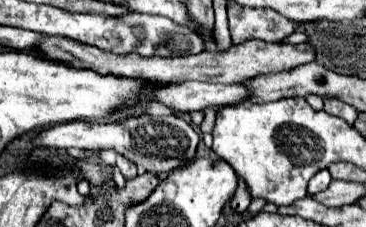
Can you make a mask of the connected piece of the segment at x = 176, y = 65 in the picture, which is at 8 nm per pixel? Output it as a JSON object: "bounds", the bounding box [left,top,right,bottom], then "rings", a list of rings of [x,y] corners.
{"bounds":[36,36,316,84],"rings":[[[44,36],[42,48],[36,50],[44,58],[52,58],[56,62],[72,64],[74,68],[90,68],[98,74],[112,74],[112,76],[124,76],[124,78],[148,78],[156,84],[176,84],[184,80],[200,80],[200,82],[220,82],[220,84],[238,84],[246,82],[248,78],[256,78],[262,74],[276,74],[286,72],[296,66],[308,64],[316,60],[316,50],[310,44],[268,44],[262,40],[248,40],[238,46],[230,46],[228,52],[200,52],[196,56],[178,56],[178,58],[142,58],[138,54],[110,54],[104,50],[96,50],[94,46],[80,44],[70,38],[62,36]]]}

